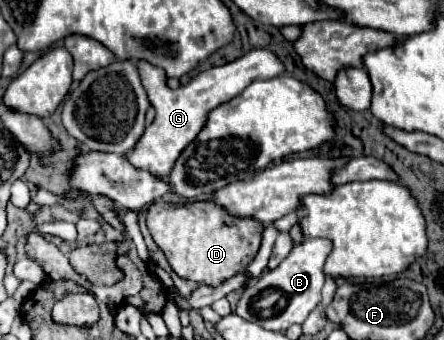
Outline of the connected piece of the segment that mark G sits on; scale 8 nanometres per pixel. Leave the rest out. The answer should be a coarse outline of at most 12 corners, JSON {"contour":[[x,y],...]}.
{"contour":[[269,50],[209,68],[177,90],[139,60],[157,114],[125,158],[167,176],[213,108],[285,72]]}

